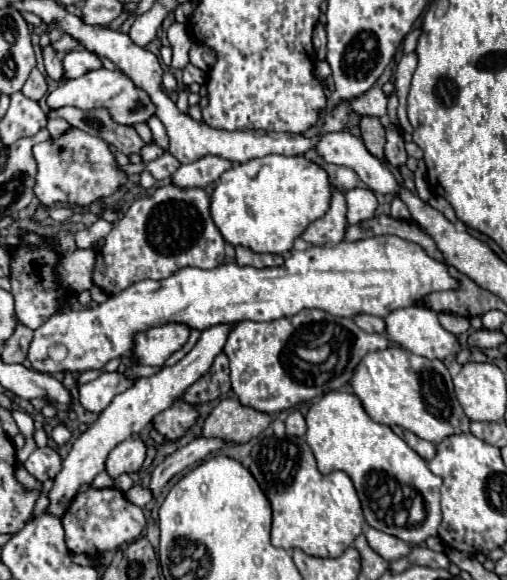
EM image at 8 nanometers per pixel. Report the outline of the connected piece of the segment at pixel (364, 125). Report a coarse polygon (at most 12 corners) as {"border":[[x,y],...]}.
{"border":[[378,117],[360,119],[368,151],[384,159],[384,127]]}

